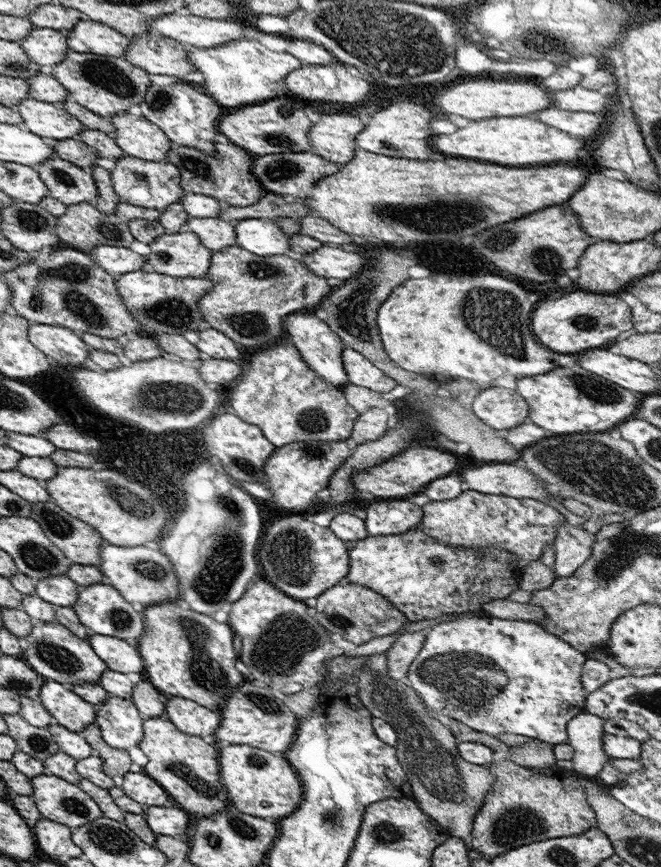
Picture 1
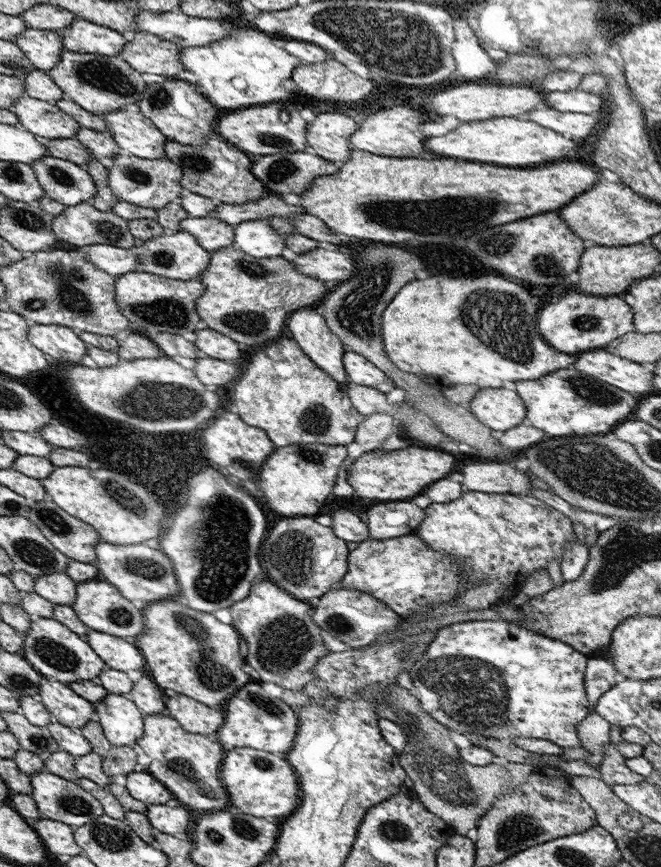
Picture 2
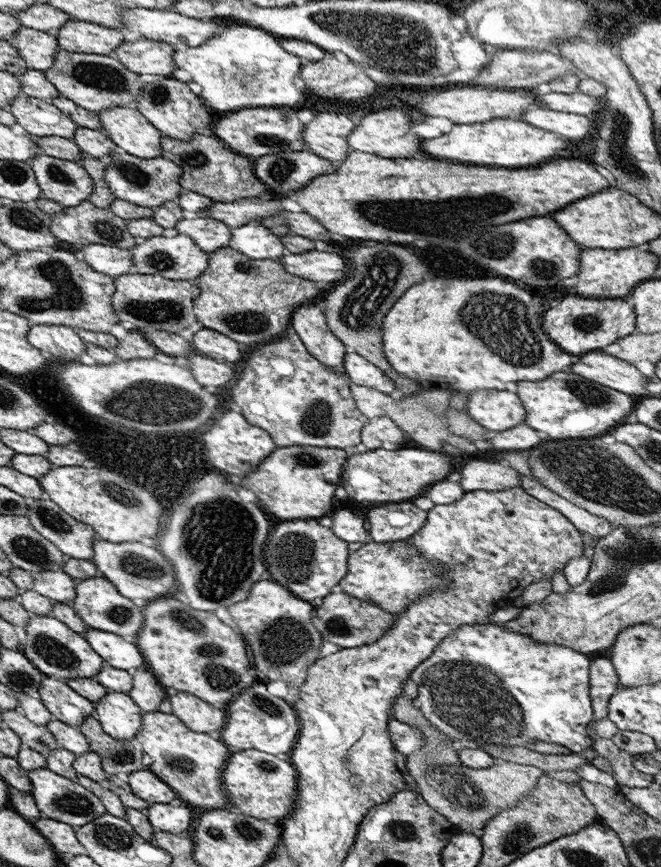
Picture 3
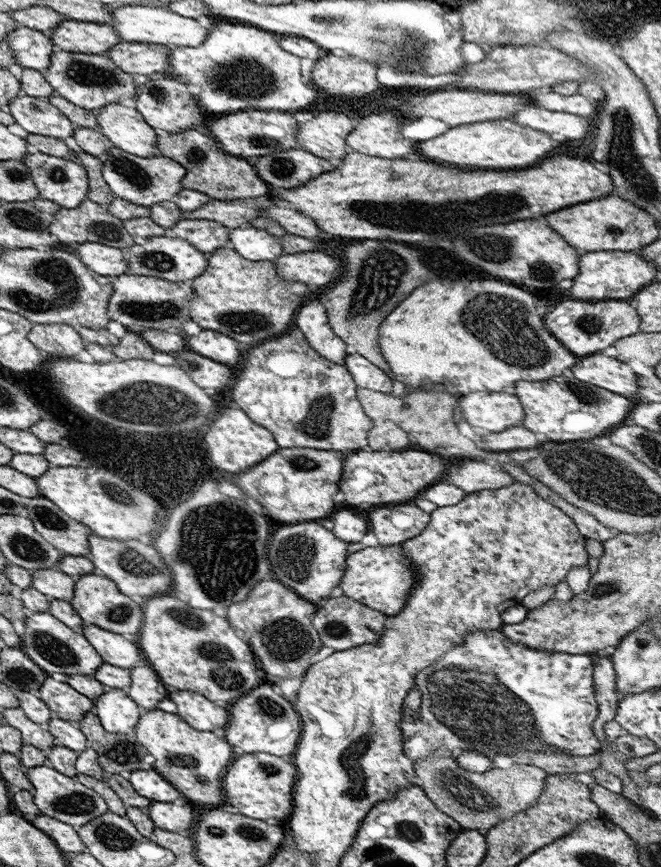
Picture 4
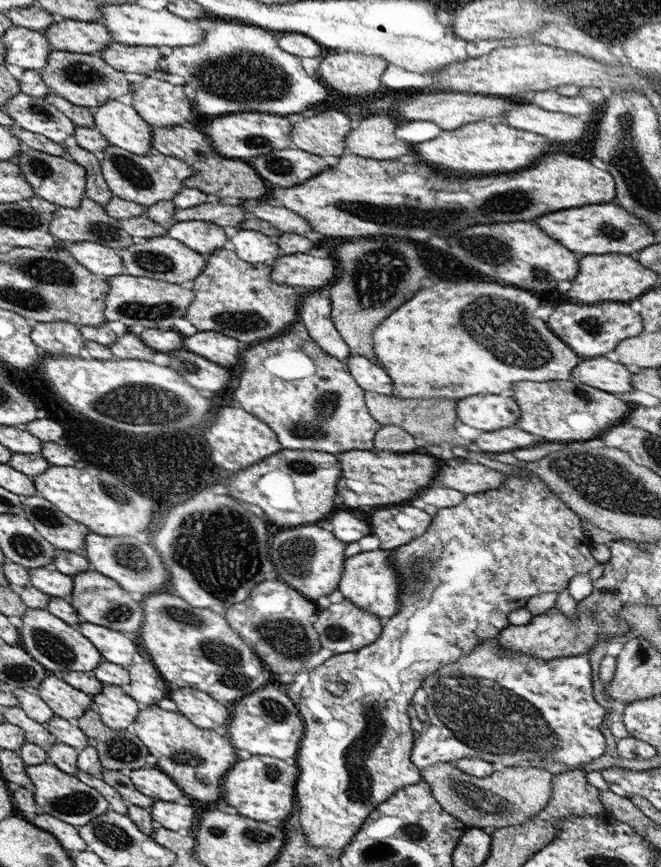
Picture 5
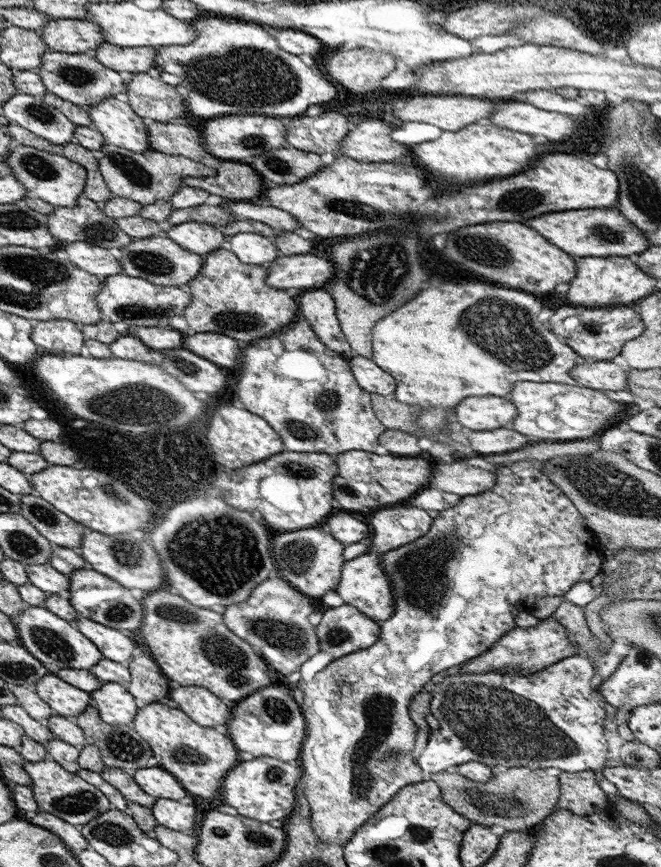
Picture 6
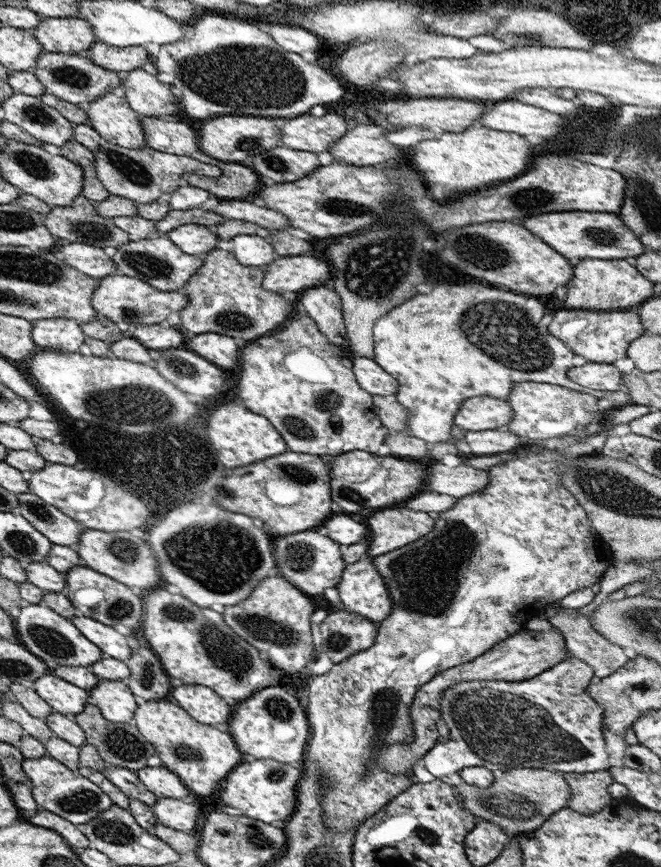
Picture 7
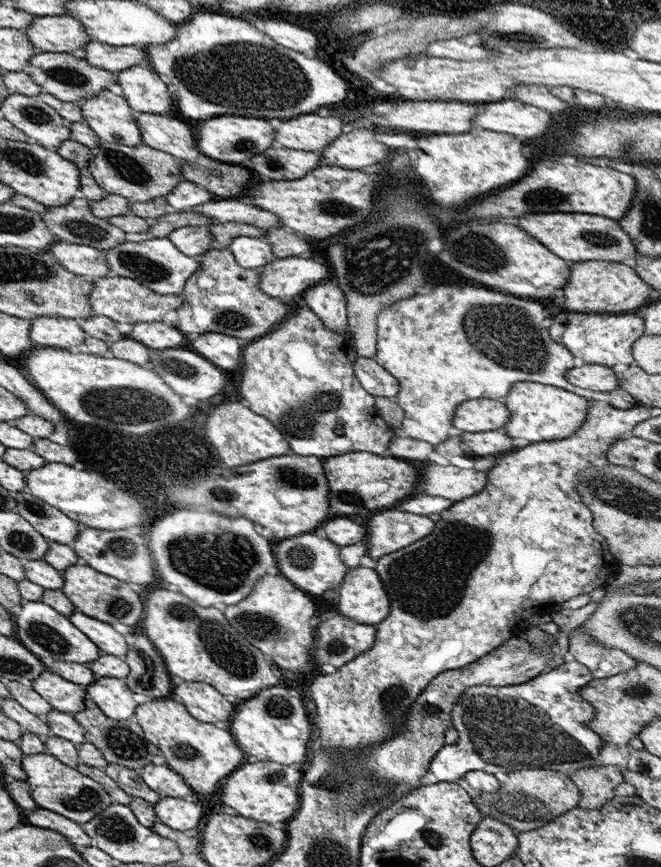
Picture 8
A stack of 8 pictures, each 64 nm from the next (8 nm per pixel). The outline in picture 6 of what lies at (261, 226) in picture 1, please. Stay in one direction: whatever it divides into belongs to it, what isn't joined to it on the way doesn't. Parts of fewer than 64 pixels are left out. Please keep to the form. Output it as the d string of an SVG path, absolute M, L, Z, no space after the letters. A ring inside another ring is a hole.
M240 232L225 237L229 242L229 250L245 264L267 266L279 256L272 239L252 232Z

